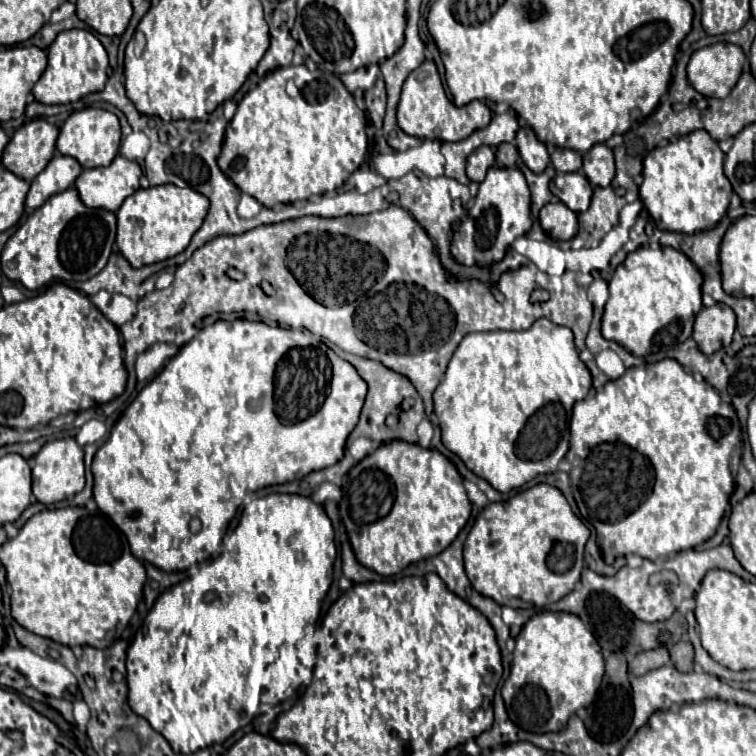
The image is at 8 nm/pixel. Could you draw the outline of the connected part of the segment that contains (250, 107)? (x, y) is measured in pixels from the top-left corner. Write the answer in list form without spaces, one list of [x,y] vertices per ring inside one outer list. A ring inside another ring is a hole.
[[[290,65],[270,71],[238,103],[236,115],[226,129],[218,165],[240,191],[252,195],[264,207],[274,207],[274,203],[294,203],[298,199],[308,199],[310,195],[320,195],[342,187],[344,181],[360,167],[366,151],[366,115],[362,109],[358,109],[354,97],[346,91],[342,81],[332,73],[322,73],[318,69],[310,71],[306,65]],[[288,81],[294,81],[298,87],[296,97],[286,93]]]

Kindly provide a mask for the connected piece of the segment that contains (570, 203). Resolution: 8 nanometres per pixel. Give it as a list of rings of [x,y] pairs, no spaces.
[[[576,171],[576,173],[556,173],[552,179],[550,191],[574,213],[586,211],[592,199],[592,185],[588,183],[586,175]]]

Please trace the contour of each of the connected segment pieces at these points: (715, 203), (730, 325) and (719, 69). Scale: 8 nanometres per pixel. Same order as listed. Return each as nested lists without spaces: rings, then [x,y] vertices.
[[[702,129],[646,155],[640,199],[658,229],[692,235],[716,227],[726,215],[732,197],[732,185],[724,177],[722,161],[724,153],[718,143]]]
[[[716,303],[712,307],[704,307],[696,315],[692,339],[696,341],[698,349],[704,355],[712,355],[718,349],[732,343],[734,329],[736,329],[734,311],[724,303]]]
[[[716,43],[716,45],[702,47],[696,53],[692,53],[692,57],[690,57],[688,81],[704,97],[726,97],[732,91],[732,87],[736,85],[736,81],[742,73],[744,61],[746,61],[744,51],[734,43]]]

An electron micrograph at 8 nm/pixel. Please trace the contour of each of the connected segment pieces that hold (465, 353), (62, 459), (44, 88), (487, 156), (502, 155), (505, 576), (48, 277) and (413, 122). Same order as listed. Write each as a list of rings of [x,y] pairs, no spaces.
[[[538,319],[530,329],[526,331],[486,331],[486,333],[468,333],[462,343],[458,345],[458,349],[454,351],[450,363],[448,363],[448,371],[444,375],[444,379],[440,381],[438,389],[434,391],[434,413],[438,417],[438,425],[442,431],[442,443],[446,449],[450,449],[454,455],[458,455],[464,465],[478,477],[486,479],[488,483],[492,483],[492,487],[496,487],[496,491],[510,491],[516,487],[522,487],[524,483],[532,481],[536,475],[542,473],[554,473],[560,459],[566,455],[568,451],[568,437],[570,437],[570,415],[572,415],[572,405],[580,399],[584,399],[588,395],[592,387],[592,377],[590,371],[586,369],[586,365],[580,361],[578,351],[574,347],[574,335],[572,331],[568,331],[568,327],[560,327],[554,325],[550,319]]]
[[[72,437],[48,441],[30,459],[30,463],[32,463],[32,493],[44,505],[68,499],[84,489],[84,451]]]
[[[70,29],[58,33],[54,43],[48,47],[48,67],[32,89],[32,95],[38,103],[44,105],[62,105],[78,101],[80,97],[102,91],[108,79],[108,53],[104,45],[96,39],[92,31]]]
[[[478,147],[466,163],[466,175],[470,181],[480,183],[486,177],[486,171],[494,165],[494,151],[492,147]]]
[[[500,143],[500,147],[496,147],[498,167],[514,167],[516,161],[518,161],[518,149],[514,147],[514,143]]]
[[[534,485],[508,501],[490,503],[478,513],[478,519],[474,521],[464,543],[464,565],[468,579],[476,591],[494,599],[498,605],[530,609],[556,603],[580,581],[580,571],[584,567],[582,553],[588,535],[590,531],[586,529],[585,523],[572,513],[568,501],[556,487]]]
[[[74,187],[52,195],[38,207],[6,241],[2,271],[26,289],[40,289],[54,281],[88,281],[100,273],[112,253],[116,239],[116,215],[86,207]]]
[[[424,61],[420,65],[420,71],[412,71],[402,87],[402,97],[398,103],[398,127],[412,137],[436,141],[462,141],[476,129],[486,127],[490,119],[492,113],[482,101],[472,101],[464,107],[456,107],[448,101],[434,61]]]

